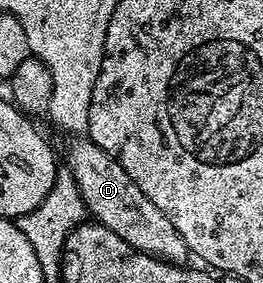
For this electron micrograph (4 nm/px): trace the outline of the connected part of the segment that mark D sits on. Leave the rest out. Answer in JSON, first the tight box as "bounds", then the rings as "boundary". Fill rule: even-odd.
{"bounds":[66,137,189,265],"boundary":[[[75,137],[67,147],[66,170],[70,171],[73,181],[83,198],[83,204],[87,207],[87,215],[105,229],[113,229],[121,241],[147,255],[153,255],[165,263],[183,265],[188,262],[189,252],[185,241],[181,241],[181,233],[173,229],[169,217],[137,189],[133,177],[121,169],[121,165],[115,160],[110,151],[101,149],[90,137]]]}

